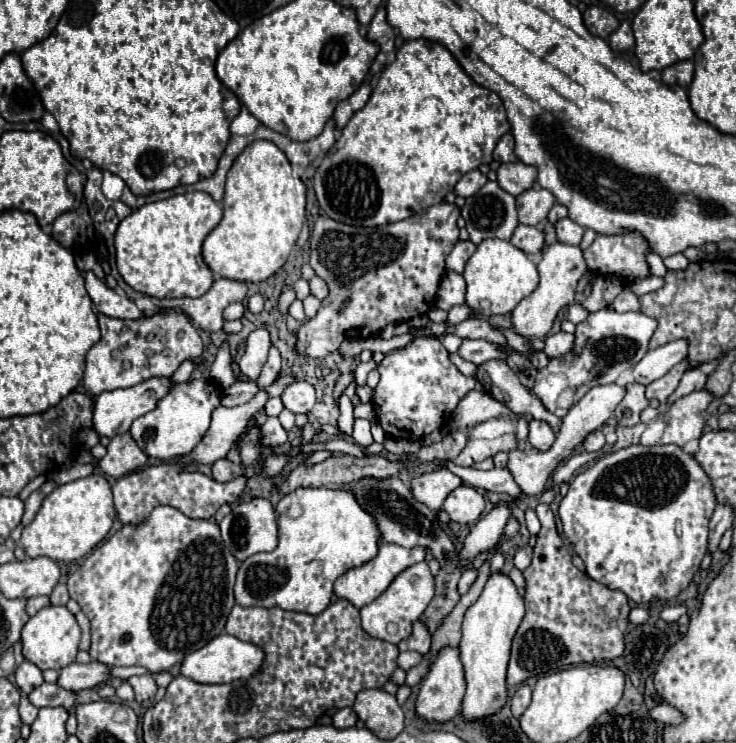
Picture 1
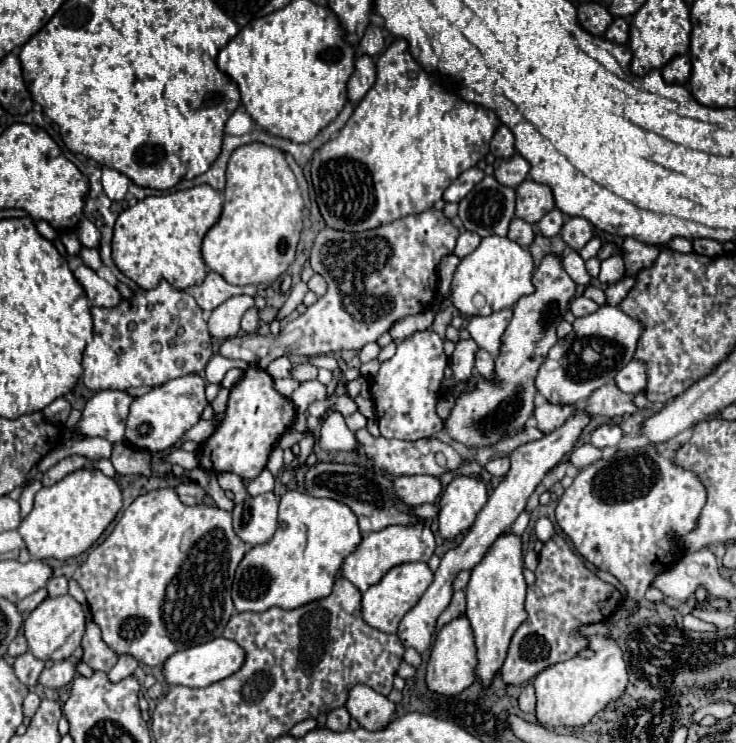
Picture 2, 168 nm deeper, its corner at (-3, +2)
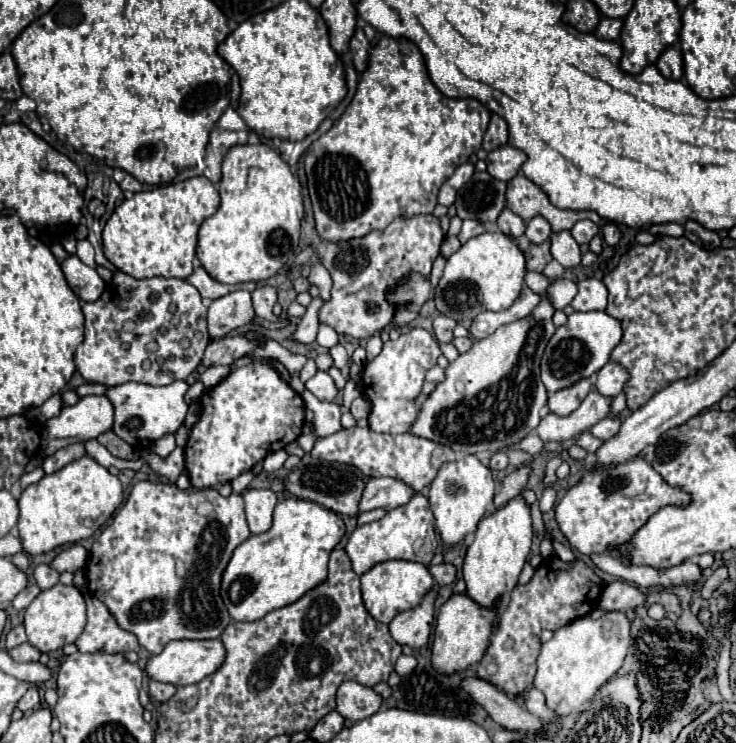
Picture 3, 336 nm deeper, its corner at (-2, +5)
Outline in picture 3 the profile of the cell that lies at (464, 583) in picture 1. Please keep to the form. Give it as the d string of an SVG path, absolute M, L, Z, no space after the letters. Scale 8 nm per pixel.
M448 563L428 565L428 571L436 579L438 585L450 585L456 579L456 569L454 569L454 565L448 565Z

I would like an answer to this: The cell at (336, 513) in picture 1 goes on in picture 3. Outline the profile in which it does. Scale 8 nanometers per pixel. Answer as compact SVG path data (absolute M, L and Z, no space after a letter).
M288 497L280 501L274 509L274 521L272 527L266 533L250 535L242 545L238 545L222 573L222 587L220 597L234 621L258 621L266 613L286 607L294 601L298 601L306 591L316 587L326 579L326 567L328 567L328 555L338 545L338 541L344 535L344 523L338 519L338 515L318 503Z

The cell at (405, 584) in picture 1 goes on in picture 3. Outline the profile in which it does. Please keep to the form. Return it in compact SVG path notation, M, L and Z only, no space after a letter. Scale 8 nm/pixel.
M384 561L368 569L364 575L360 575L362 581L362 599L368 609L368 613L378 619L380 623L390 623L398 613L418 607L424 599L424 595L432 589L434 577L430 575L428 567L422 563L412 561Z

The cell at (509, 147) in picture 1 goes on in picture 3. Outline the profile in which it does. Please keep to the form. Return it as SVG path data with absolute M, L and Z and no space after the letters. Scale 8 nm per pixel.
M492 113L490 125L488 125L486 133L484 133L482 147L486 151L494 151L494 147L502 147L502 143L508 143L508 125L500 115Z

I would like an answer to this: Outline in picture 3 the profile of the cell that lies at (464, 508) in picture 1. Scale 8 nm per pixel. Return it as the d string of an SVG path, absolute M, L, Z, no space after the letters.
M466 455L456 461L442 463L438 469L438 475L430 483L430 493L428 493L430 509L434 513L436 529L442 537L442 541L446 545L456 545L466 535L474 533L478 519L482 519L482 515L492 511L492 507L494 507L492 499L494 499L492 473L486 465L480 463L480 459L476 455Z

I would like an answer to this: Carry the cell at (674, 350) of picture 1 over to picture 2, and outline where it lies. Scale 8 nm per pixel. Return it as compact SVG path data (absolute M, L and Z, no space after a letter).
M631 360L623 370L619 370L619 374L615 376L617 386L623 392L641 392L647 386L647 366L641 360Z

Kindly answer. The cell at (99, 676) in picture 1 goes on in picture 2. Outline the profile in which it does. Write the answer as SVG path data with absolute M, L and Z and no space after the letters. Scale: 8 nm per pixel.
M61 660L61 662L55 662L51 668L45 668L43 674L39 676L39 682L47 688L65 688L67 684L73 682L73 678L77 676L77 668L75 668L75 662L73 660Z

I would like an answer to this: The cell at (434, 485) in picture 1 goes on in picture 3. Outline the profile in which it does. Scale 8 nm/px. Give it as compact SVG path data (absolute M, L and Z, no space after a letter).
M386 477L368 479L362 499L358 503L358 511L364 513L376 507L394 509L408 503L412 495L414 491L410 491L410 487L406 487L406 483L402 483L400 479L386 479Z

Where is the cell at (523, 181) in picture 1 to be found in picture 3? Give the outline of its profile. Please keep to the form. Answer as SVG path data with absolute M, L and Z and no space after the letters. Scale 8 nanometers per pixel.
M502 145L490 151L486 157L488 173L500 181L510 181L520 171L524 161L526 161L526 155L512 145Z

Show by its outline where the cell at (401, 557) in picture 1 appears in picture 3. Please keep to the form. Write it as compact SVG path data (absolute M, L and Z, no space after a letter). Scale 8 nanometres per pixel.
M416 493L406 505L386 511L382 519L356 527L348 539L346 551L348 551L348 557L352 559L354 571L362 575L376 563L382 563L388 559L406 559L406 561L428 565L436 553L436 547L438 547L438 541L434 531L434 515L430 511L428 499Z

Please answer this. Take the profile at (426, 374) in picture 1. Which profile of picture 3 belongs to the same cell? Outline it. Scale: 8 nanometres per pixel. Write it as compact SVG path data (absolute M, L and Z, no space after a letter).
M420 327L402 333L396 341L386 341L380 355L364 365L360 389L364 397L370 401L372 411L368 415L368 427L376 433L406 433L414 415L418 415L418 407L414 399L420 395L424 375L428 369L436 365L438 355L442 355L436 339Z

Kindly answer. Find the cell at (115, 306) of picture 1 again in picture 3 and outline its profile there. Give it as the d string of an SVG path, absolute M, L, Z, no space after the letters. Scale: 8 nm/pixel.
M68 255L60 267L70 289L80 297L80 301L94 301L98 295L102 295L106 283L100 279L96 269L84 265L76 255Z

